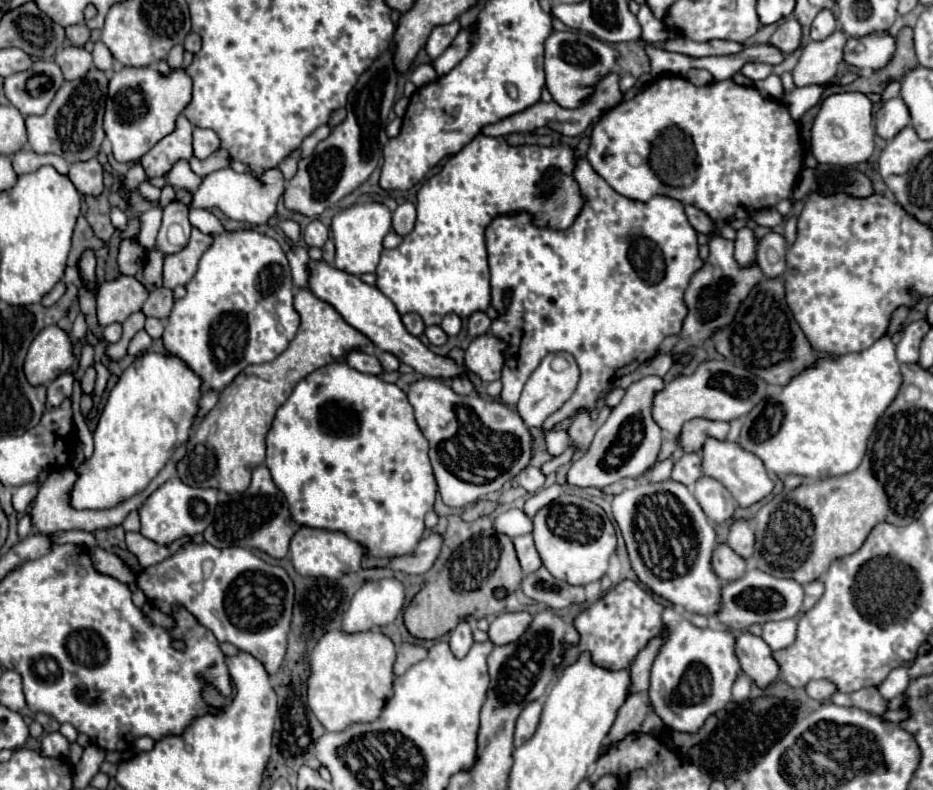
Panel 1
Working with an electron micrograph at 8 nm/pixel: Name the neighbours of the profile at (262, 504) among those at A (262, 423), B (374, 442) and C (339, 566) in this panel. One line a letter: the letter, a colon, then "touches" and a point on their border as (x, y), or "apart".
A: touches (247, 486)
B: touches (281, 493)
C: touches (290, 539)

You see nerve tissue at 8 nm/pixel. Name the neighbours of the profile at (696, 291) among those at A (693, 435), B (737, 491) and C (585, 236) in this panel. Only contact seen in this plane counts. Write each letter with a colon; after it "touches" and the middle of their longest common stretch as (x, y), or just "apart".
A: apart
B: apart
C: touches (683, 296)

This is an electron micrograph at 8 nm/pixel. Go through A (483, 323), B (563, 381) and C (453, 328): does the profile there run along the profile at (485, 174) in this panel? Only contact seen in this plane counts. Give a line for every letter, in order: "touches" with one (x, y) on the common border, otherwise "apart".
A: touches (473, 313)
B: apart
C: touches (453, 313)

